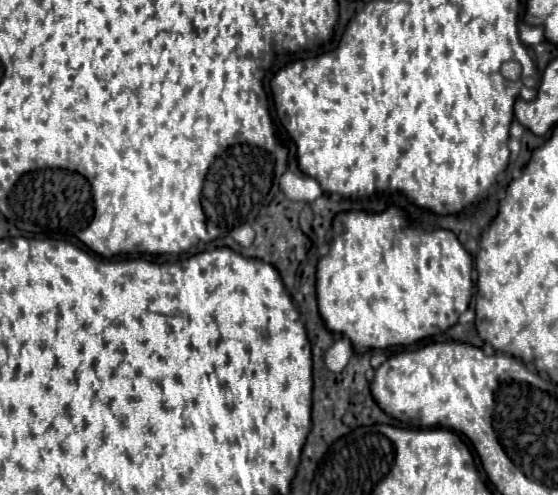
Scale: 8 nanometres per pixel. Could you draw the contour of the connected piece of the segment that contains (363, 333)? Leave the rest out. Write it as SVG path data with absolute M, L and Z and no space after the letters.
M394 206L382 214L346 212L338 214L332 224L334 240L330 252L318 262L318 310L326 328L350 340L356 354L390 346L410 346L414 342L446 334L458 324L460 314L472 300L472 258L448 230L422 232L408 226L408 218Z

